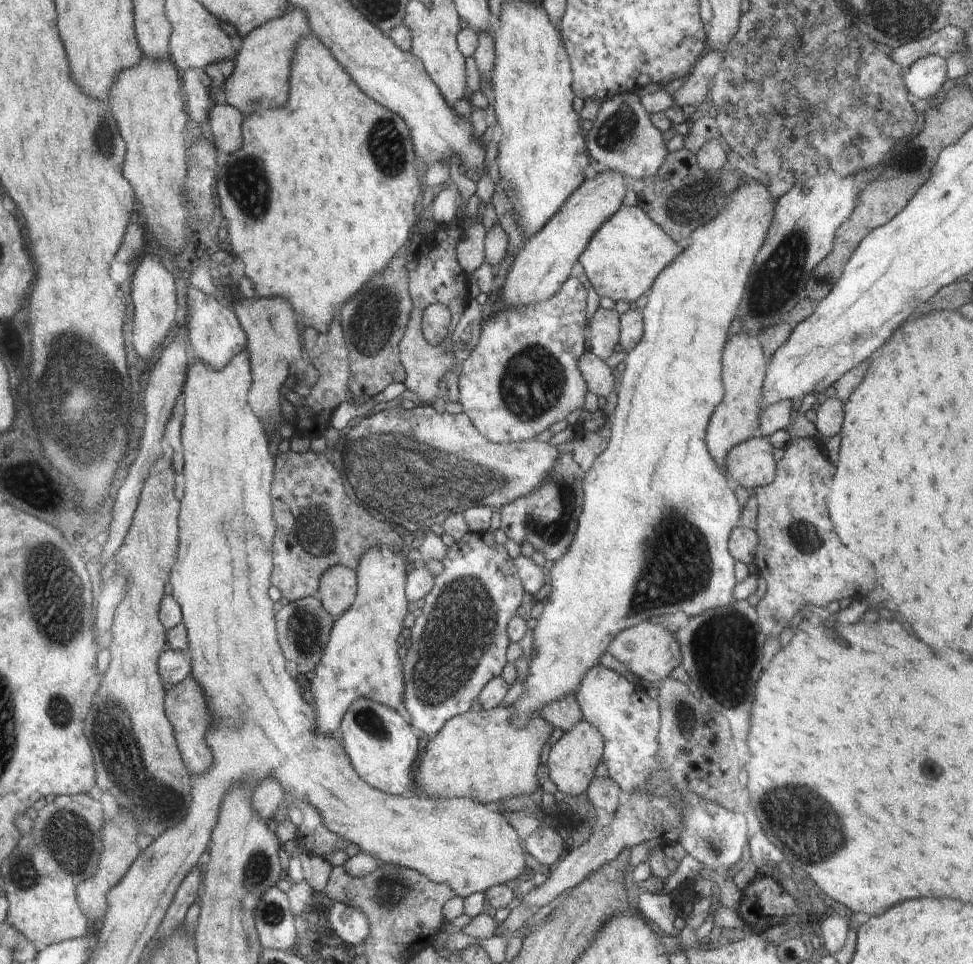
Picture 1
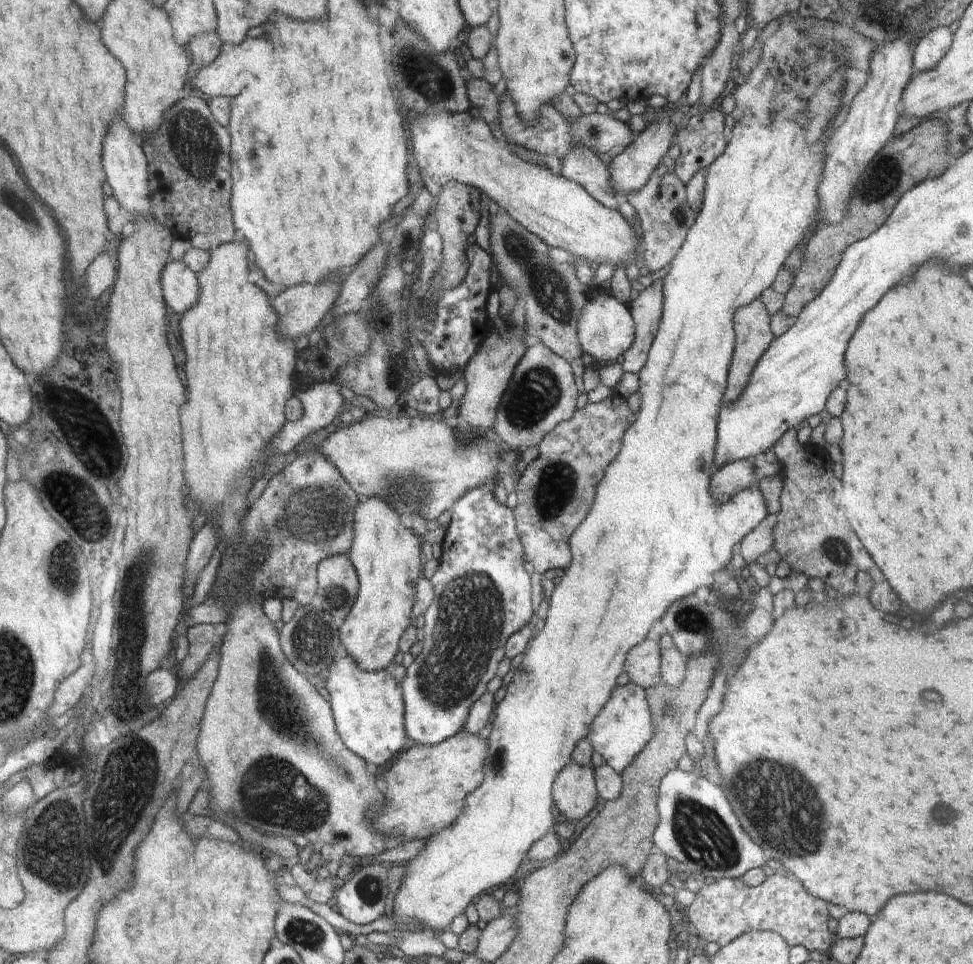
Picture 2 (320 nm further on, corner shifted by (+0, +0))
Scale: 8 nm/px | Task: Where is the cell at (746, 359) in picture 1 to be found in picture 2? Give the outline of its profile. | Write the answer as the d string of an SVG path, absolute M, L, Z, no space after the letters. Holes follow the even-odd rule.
M758 299L751 302L748 306L743 306L737 310L734 322L737 329L737 350L733 356L733 364L730 365L729 372L729 390L725 394L726 403L730 404L736 401L738 397L746 390L750 377L753 374L757 362L760 360L765 350L769 348L768 344L772 344L775 339L770 330L769 311L766 310L764 303Z

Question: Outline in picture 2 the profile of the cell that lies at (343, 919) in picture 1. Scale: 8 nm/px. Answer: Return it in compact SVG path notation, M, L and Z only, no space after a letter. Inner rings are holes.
M371 863L355 870L334 892L334 909L354 924L370 924L383 916L390 865Z

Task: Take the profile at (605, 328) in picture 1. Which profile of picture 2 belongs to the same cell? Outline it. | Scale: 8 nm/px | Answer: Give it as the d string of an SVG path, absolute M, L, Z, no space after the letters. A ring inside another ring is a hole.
M608 288L588 289L585 305L577 317L577 335L584 354L590 355L598 364L606 365L616 360L635 341L635 322L626 305L618 302Z

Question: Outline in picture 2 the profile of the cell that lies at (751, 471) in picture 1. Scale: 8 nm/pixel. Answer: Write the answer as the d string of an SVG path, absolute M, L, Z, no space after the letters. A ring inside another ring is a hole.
M748 460L731 462L715 471L711 482L712 498L718 503L726 503L735 494L752 485L754 472Z

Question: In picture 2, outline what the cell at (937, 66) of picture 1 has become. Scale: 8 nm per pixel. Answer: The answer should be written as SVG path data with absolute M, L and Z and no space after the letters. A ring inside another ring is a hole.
M942 26L920 36L913 52L913 65L917 67L918 72L923 73L934 68L950 50L952 41L953 32Z

